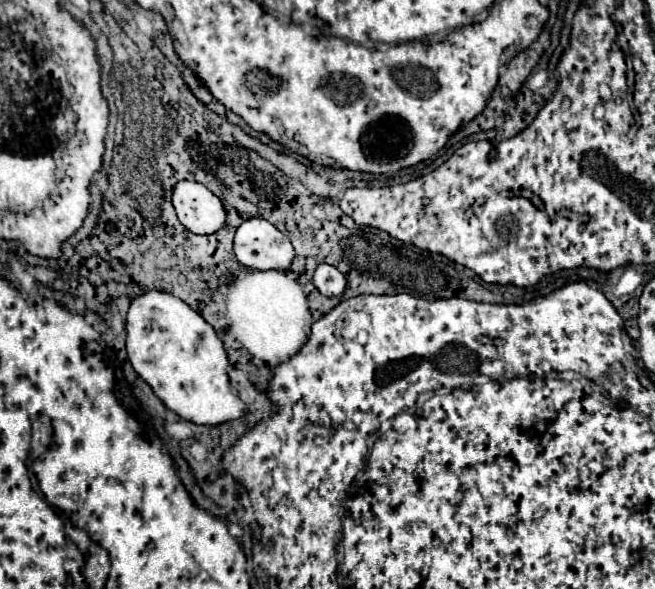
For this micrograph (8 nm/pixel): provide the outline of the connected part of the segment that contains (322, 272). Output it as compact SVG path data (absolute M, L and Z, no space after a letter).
M320 264L314 272L314 286L328 298L342 296L346 290L346 276L330 264Z

